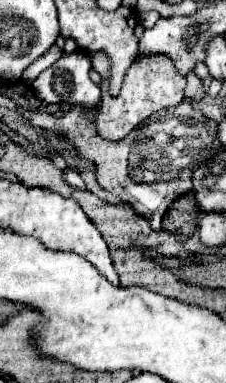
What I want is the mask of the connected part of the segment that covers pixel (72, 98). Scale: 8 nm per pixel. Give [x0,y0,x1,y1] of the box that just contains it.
[32,49,100,107]

